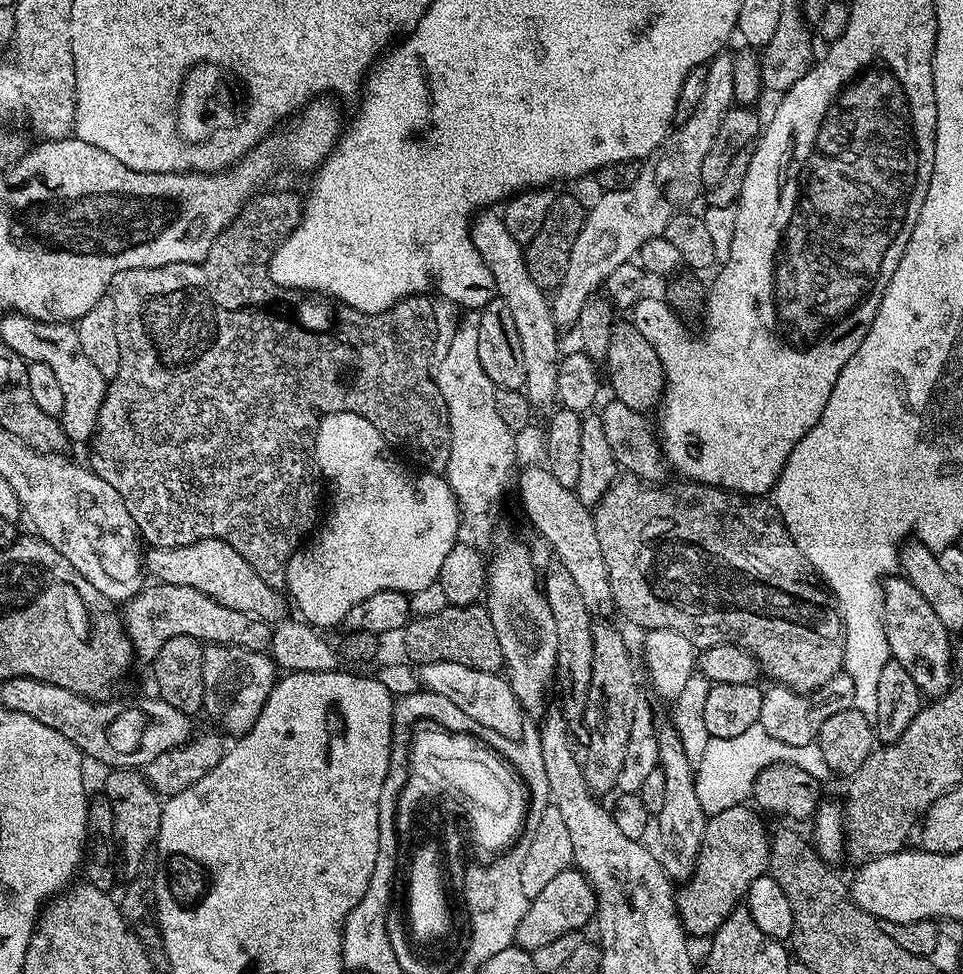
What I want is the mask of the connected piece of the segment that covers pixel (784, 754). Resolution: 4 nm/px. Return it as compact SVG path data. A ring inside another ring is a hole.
M757 722L750 726L750 730L734 738L709 738L706 742L704 757L694 768L696 793L702 810L713 816L735 804L744 804L751 797L754 778L758 778L758 774L771 764L793 764L821 782L833 775L830 766L826 766L826 758L822 758L819 743L790 746L786 742L778 742L778 738L770 738L770 734L766 734L764 727Z

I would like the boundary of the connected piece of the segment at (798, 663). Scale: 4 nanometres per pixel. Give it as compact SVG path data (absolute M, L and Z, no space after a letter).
M627 474L617 475L616 481L608 487L604 497L594 505L594 515L592 521L594 522L594 530L598 534L598 546L602 550L602 558L606 560L608 567L608 577L610 578L610 594L612 595L612 602L615 611L620 611L626 619L632 624L637 624L640 630L647 630L649 628L665 628L666 630L678 630L678 634L682 634L686 638L690 638L690 642L698 650L709 648L710 646L718 646L719 644L736 644L739 648L745 648L751 656L754 657L756 663L760 665L760 671L766 677L769 676L769 681L777 684L784 684L788 688L794 689L796 692L803 692L805 694L810 692L817 692L822 686L826 686L826 682L830 682L830 678L834 678L844 667L844 619L840 616L840 609L836 606L836 601L823 587L815 588L818 584L817 577L814 575L811 567L805 566L806 561L802 550L798 550L798 546L792 540L791 534L788 532L788 527L784 524L784 519L780 516L780 511L776 505L772 503L771 499L764 496L743 496L740 492L733 492L722 488L715 488L709 484L698 484L695 482L680 482L677 488L660 488L664 486L653 486L651 483L645 482L637 478L637 476L630 476Z

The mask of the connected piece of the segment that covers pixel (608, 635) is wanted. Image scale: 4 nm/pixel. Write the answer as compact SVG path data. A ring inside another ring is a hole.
M596 622L592 626L592 638L594 640L594 670L590 670L590 694L586 698L586 710L584 711L584 725L588 731L588 739L586 741L588 749L585 750L584 756L582 752L582 767L584 769L584 777L586 778L586 786L597 797L604 798L608 791L613 791L616 788L618 773L622 770L622 762L626 758L626 742L630 742L630 726L634 723L634 710L641 704L642 696L640 696L639 690L636 689L636 668L632 665L632 656L628 653L628 644L624 641L623 634L612 624Z

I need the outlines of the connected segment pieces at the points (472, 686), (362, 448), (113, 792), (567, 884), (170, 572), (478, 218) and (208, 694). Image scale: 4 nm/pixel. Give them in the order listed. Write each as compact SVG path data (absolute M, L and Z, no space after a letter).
M430 662L419 665L418 680L431 695L441 696L454 702L454 706L458 706L462 714L474 718L478 726L494 734L502 734L506 738L515 740L526 727L525 709L521 708L511 684L503 675L486 670L474 670L458 662Z
M332 412L320 420L314 463L319 475L323 479L325 476L332 487L332 509L324 525L323 520L319 525L316 540L309 539L288 559L286 573L286 592L295 611L297 608L301 612L297 613L317 630L343 625L350 609L370 598L370 594L382 590L411 594L437 583L442 561L458 542L459 536L456 535L462 529L460 507L447 479L427 470L411 472L407 468L409 465L403 459L396 460L395 455L388 437L378 430L378 426L358 414Z
M117 768L107 773L104 780L102 795L110 802L110 810L114 814L114 837L118 841L118 856L124 863L125 877L131 878L141 871L140 863L144 860L144 855L148 852L148 847L153 847L154 841L160 835L160 814L162 811L161 797L156 795L156 791L148 785L143 771L131 768Z
M575 867L562 870L548 883L534 899L528 901L526 914L522 914L522 922L518 924L515 947L524 948L532 953L538 946L546 946L562 938L562 934L580 932L593 923L596 915L596 895L590 882Z
M199 540L177 548L149 547L146 572L153 581L161 584L202 590L202 594L214 598L214 602L264 620L269 626L275 626L290 616L289 597L281 589L262 582L254 566L250 566L250 562L246 562L246 558L242 558L242 554L238 554L238 550L224 540Z
M492 206L479 209L472 217L470 235L474 242L474 250L482 254L482 262L486 262L490 274L494 274L497 297L504 300L506 306L510 306L518 338L522 338L522 358L526 361L526 382L523 391L533 409L540 410L547 404L555 405L562 340L552 317L552 306L545 289L540 288L538 282L534 282L534 278L530 278L530 270L524 257L525 245L519 244L514 234L506 230L503 215Z
M227 644L207 645L202 662L203 715L208 715L221 733L229 732L232 738L242 737L262 714L277 679L278 669L271 655Z

